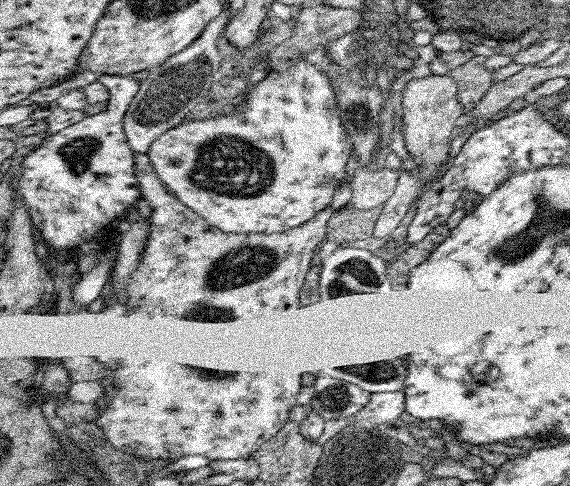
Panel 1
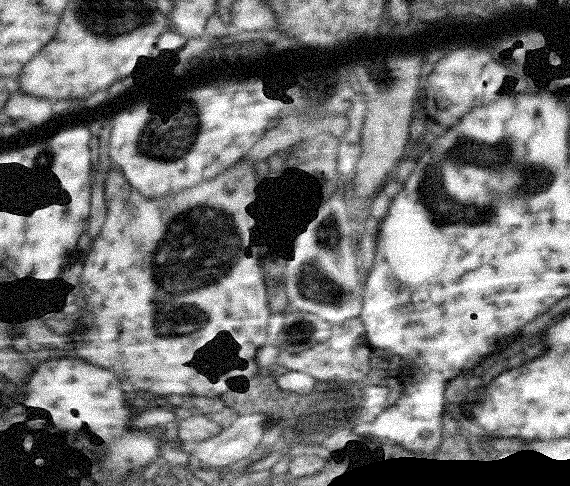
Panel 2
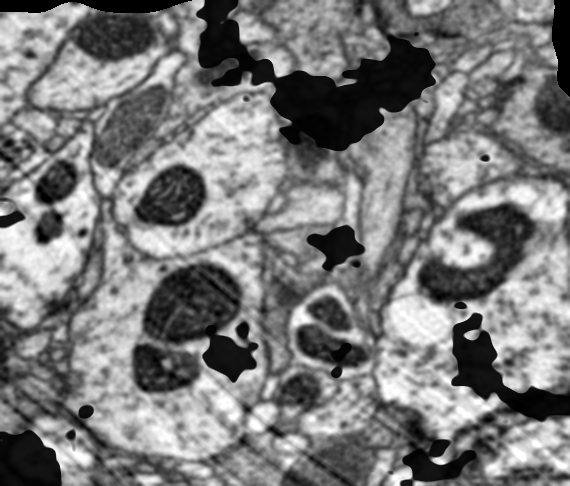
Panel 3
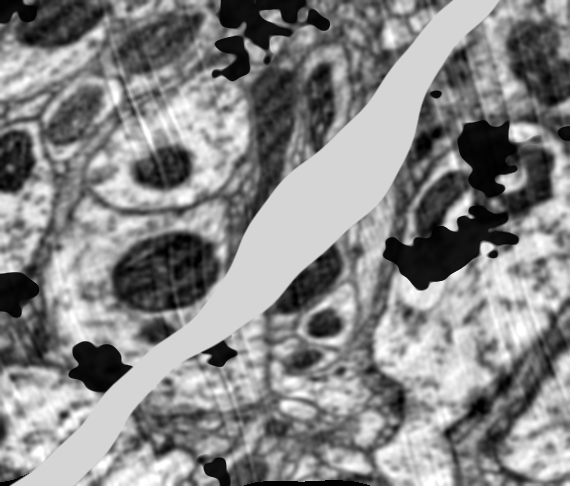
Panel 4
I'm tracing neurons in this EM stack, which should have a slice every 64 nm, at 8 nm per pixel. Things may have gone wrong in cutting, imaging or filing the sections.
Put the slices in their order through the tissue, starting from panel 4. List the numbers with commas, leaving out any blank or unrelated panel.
4, 2, 3, 1

